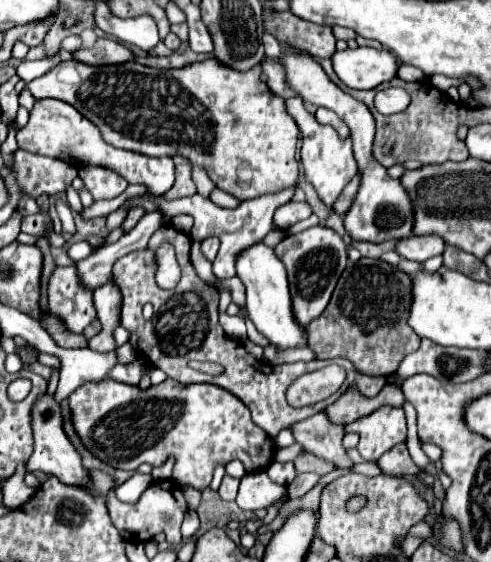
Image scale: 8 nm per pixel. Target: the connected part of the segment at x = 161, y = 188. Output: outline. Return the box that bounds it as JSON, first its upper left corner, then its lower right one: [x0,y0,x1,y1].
[16,99,174,195]

